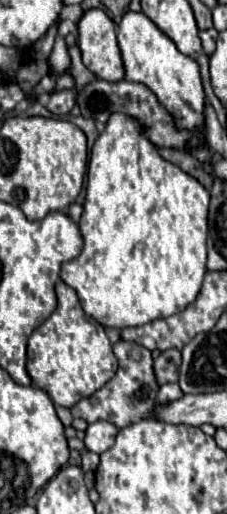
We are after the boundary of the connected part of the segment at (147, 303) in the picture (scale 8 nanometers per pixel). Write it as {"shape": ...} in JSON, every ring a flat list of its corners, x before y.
{"shape":[[113,113,91,149,87,197,79,219,83,251,61,265,61,279,77,291,85,313,107,329,137,327,175,315,195,301,207,273,207,209,209,191,177,165,165,161,137,119]]}

